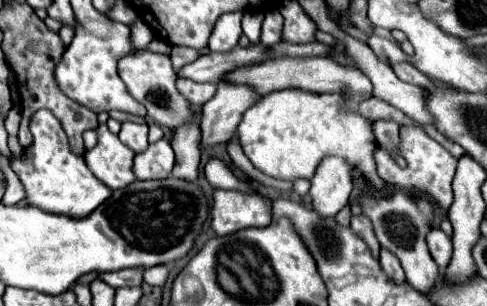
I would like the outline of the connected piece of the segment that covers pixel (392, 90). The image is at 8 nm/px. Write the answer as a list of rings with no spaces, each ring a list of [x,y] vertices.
[[[340,29],[340,33],[336,35],[336,39],[346,45],[346,53],[356,61],[356,65],[360,65],[360,71],[372,81],[372,85],[374,85],[372,95],[374,95],[376,99],[382,99],[382,101],[390,103],[392,107],[400,109],[406,117],[410,117],[412,121],[416,121],[416,123],[420,123],[420,125],[432,125],[432,123],[434,123],[434,117],[432,117],[432,115],[428,113],[428,109],[426,109],[426,91],[424,91],[422,87],[416,87],[416,85],[410,85],[410,83],[400,81],[400,79],[396,77],[396,73],[392,71],[390,65],[384,65],[378,57],[374,57],[374,53],[372,53],[372,49],[370,49],[368,45],[364,45],[364,43],[356,41],[354,37],[346,35],[342,29]]]

